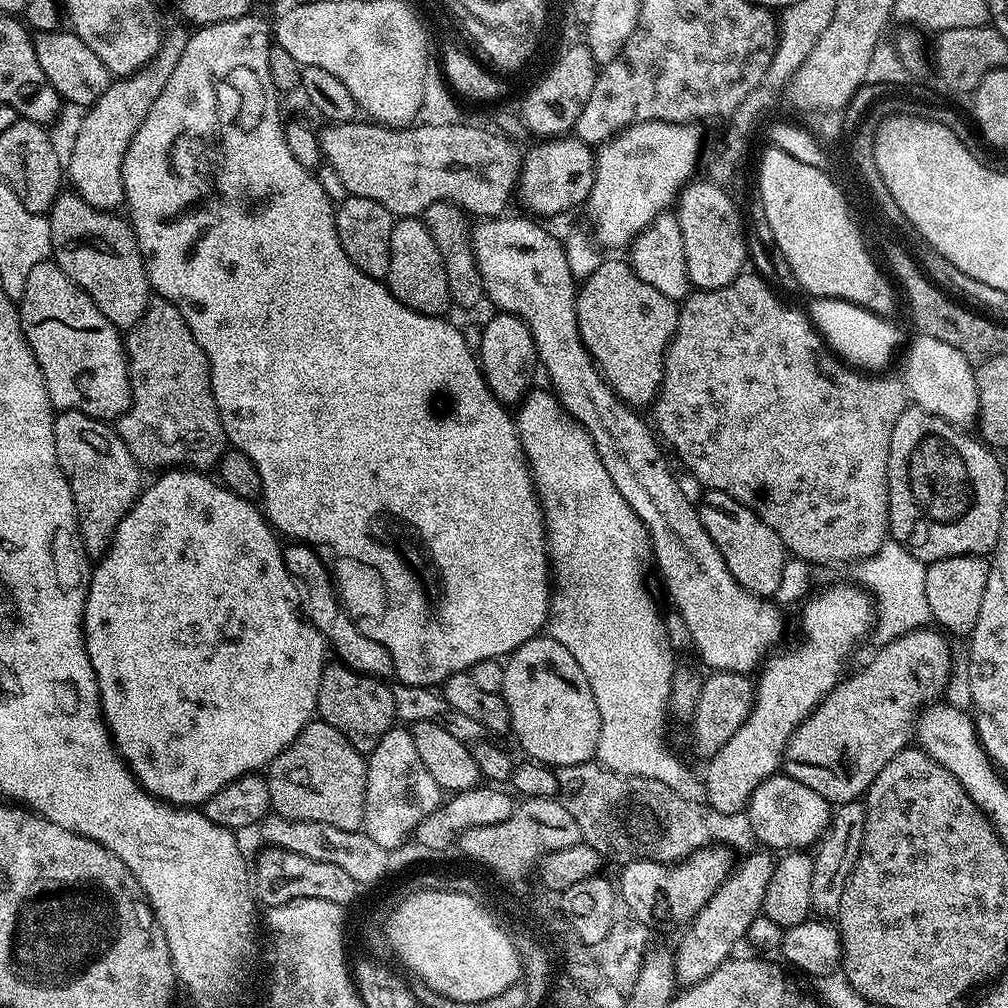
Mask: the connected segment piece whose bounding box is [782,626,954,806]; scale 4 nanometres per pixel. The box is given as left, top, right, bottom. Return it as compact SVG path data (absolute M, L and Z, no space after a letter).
M925 626L877 647L876 657L861 672L841 679L836 689L796 727L784 751L783 775L802 782L802 786L810 786L814 794L822 794L822 798L832 806L860 800L870 782L878 778L882 766L913 743L916 726L925 707L937 703L945 695L954 671L952 648L947 639L949 637L939 627Z

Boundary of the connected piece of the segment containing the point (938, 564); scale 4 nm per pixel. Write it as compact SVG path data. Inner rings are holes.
M955 556L935 560L926 567L926 602L930 602L932 620L953 637L971 637L978 610L982 610L982 594L986 590L989 561L982 556Z

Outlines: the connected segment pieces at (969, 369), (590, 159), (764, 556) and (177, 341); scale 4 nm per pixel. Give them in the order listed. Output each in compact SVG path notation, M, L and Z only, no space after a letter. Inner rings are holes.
M919 333L908 350L904 378L913 403L924 412L942 418L947 424L975 425L979 414L976 373L971 361L946 342Z
M565 134L555 138L544 138L523 153L520 162L518 200L521 200L533 217L560 216L571 208L587 201L596 181L596 158L593 149L577 140L575 135Z
M708 490L703 494L704 501L699 501L698 504L700 521L706 526L714 546L718 546L726 566L730 566L730 574L734 574L738 583L754 595L775 597L781 585L786 561L786 549L778 534L774 534L774 530L766 526L766 522L757 512L738 502L729 492Z
M163 298L153 299L140 321L127 329L124 351L128 353L132 405L116 429L137 464L155 470L167 466L213 469L227 449L227 436L214 402L208 359L178 306Z

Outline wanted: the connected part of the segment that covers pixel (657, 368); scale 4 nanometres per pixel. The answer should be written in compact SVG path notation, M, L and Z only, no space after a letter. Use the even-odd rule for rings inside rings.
M601 259L598 270L583 280L576 294L576 321L586 350L592 355L600 375L608 381L612 391L637 410L643 409L643 404L651 405L660 393L660 383L664 377L664 355L668 353L668 343L676 332L679 317L677 301L666 298L666 294L654 290L654 286L642 282L627 259Z

